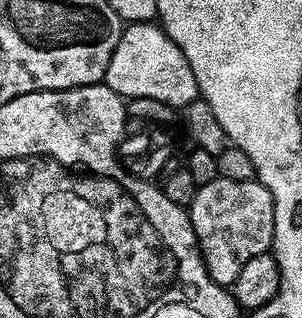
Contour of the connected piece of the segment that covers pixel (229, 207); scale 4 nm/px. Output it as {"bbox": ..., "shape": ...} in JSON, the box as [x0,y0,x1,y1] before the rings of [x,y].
{"bbox":[187,176,275,287],"shape":[[[219,176],[197,188],[191,205],[187,206],[188,218],[214,283],[230,287],[248,260],[271,250],[275,206],[272,192],[255,179],[239,181]]]}

